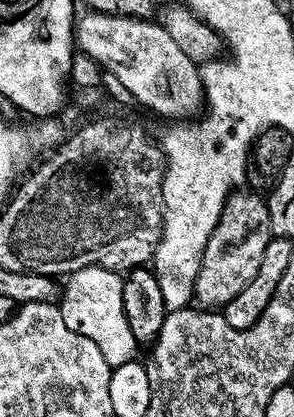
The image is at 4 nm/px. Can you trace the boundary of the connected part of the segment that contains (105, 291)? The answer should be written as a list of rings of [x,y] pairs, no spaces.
[[[84,266],[83,269],[73,271],[64,283],[66,285],[63,285],[59,306],[67,329],[94,341],[111,369],[132,362],[139,345],[131,334],[131,327],[123,310],[122,274],[103,269],[102,266]]]

